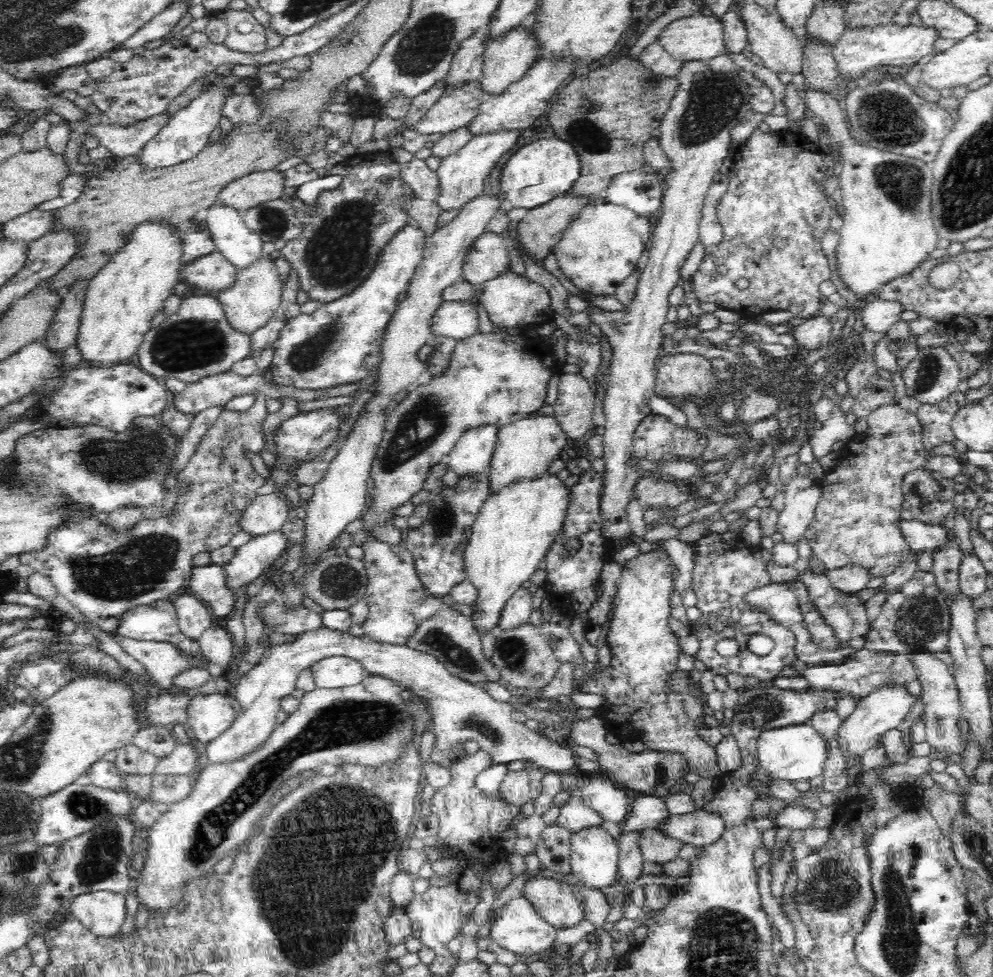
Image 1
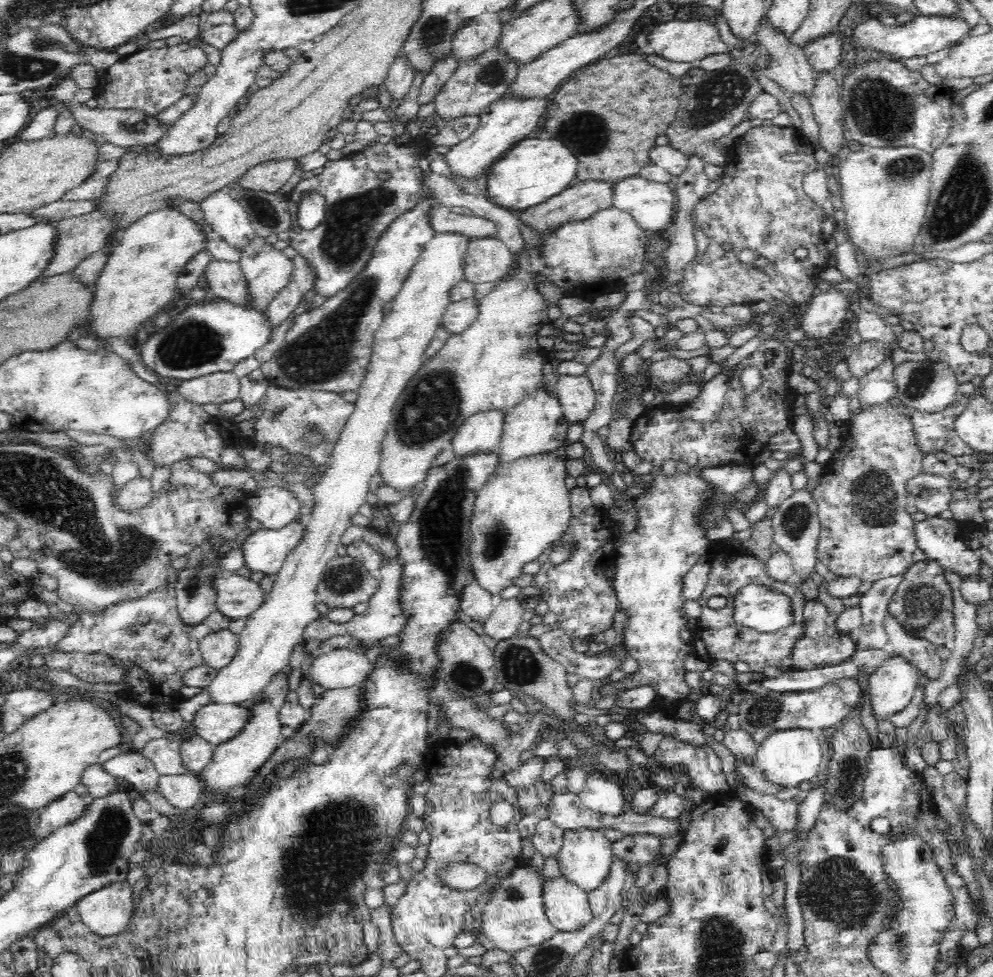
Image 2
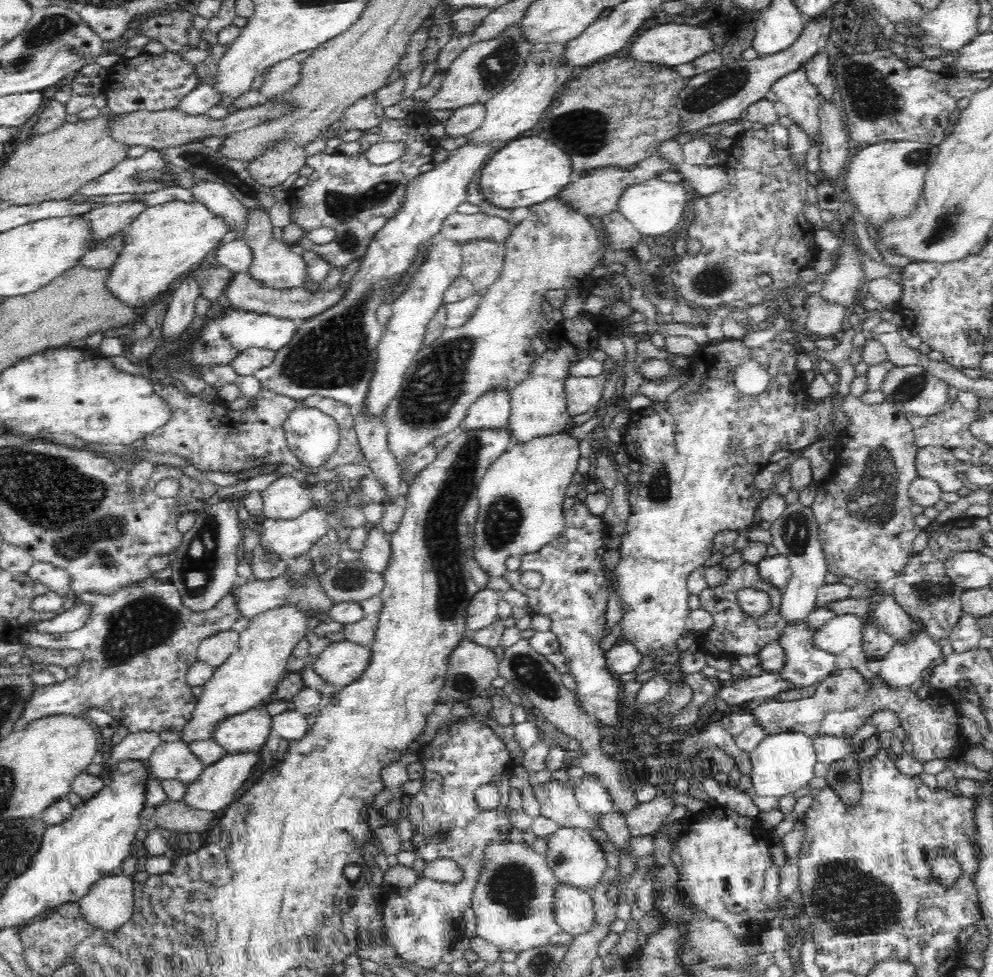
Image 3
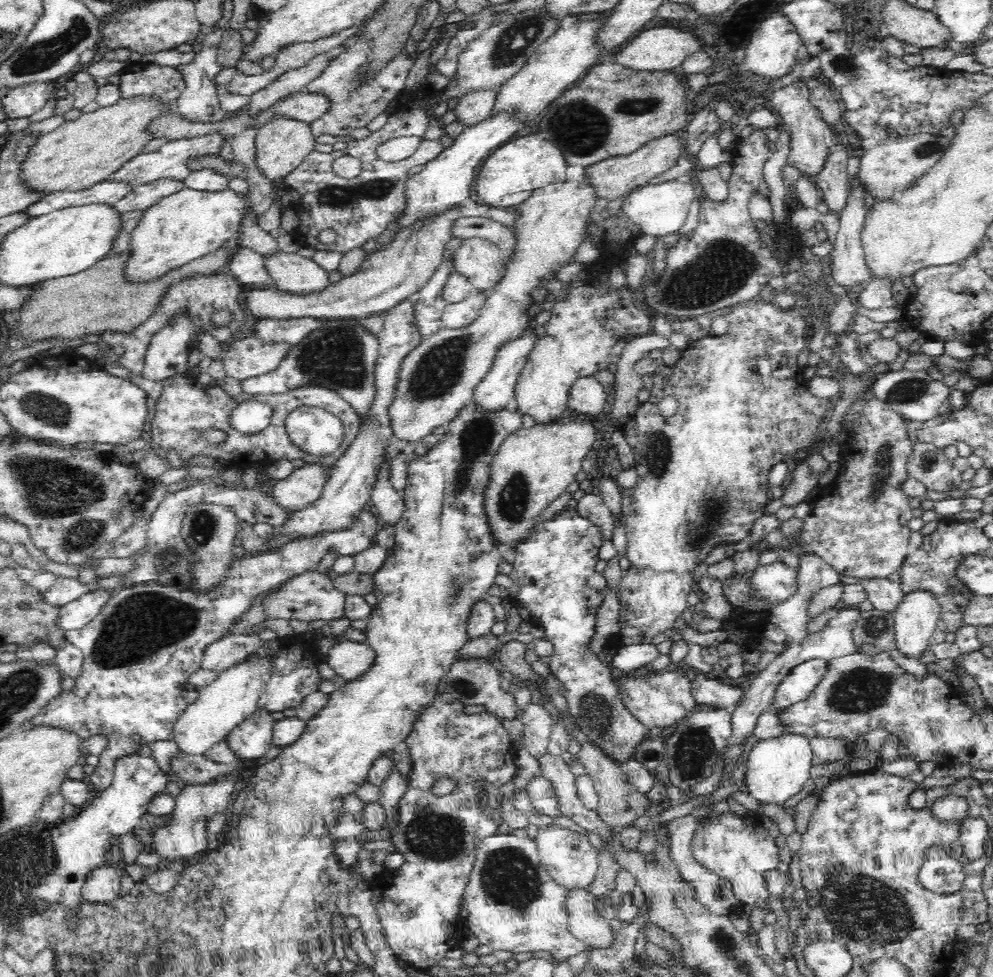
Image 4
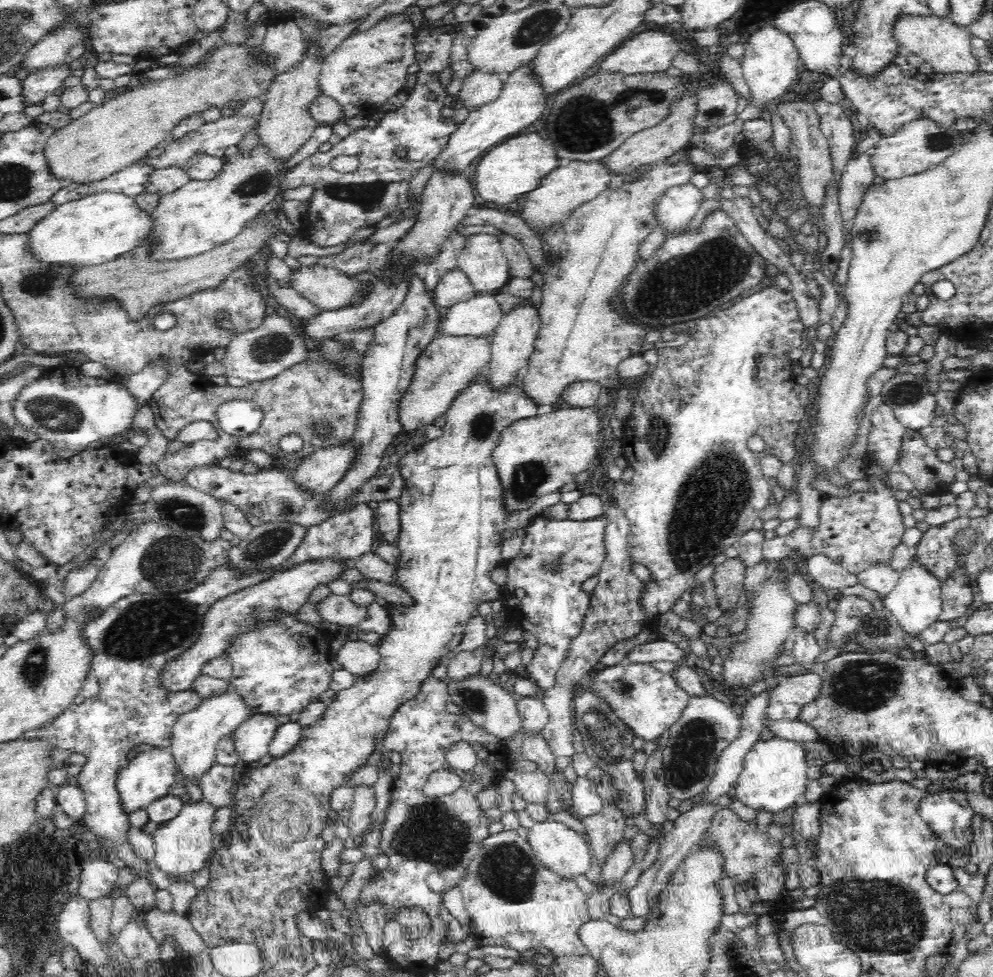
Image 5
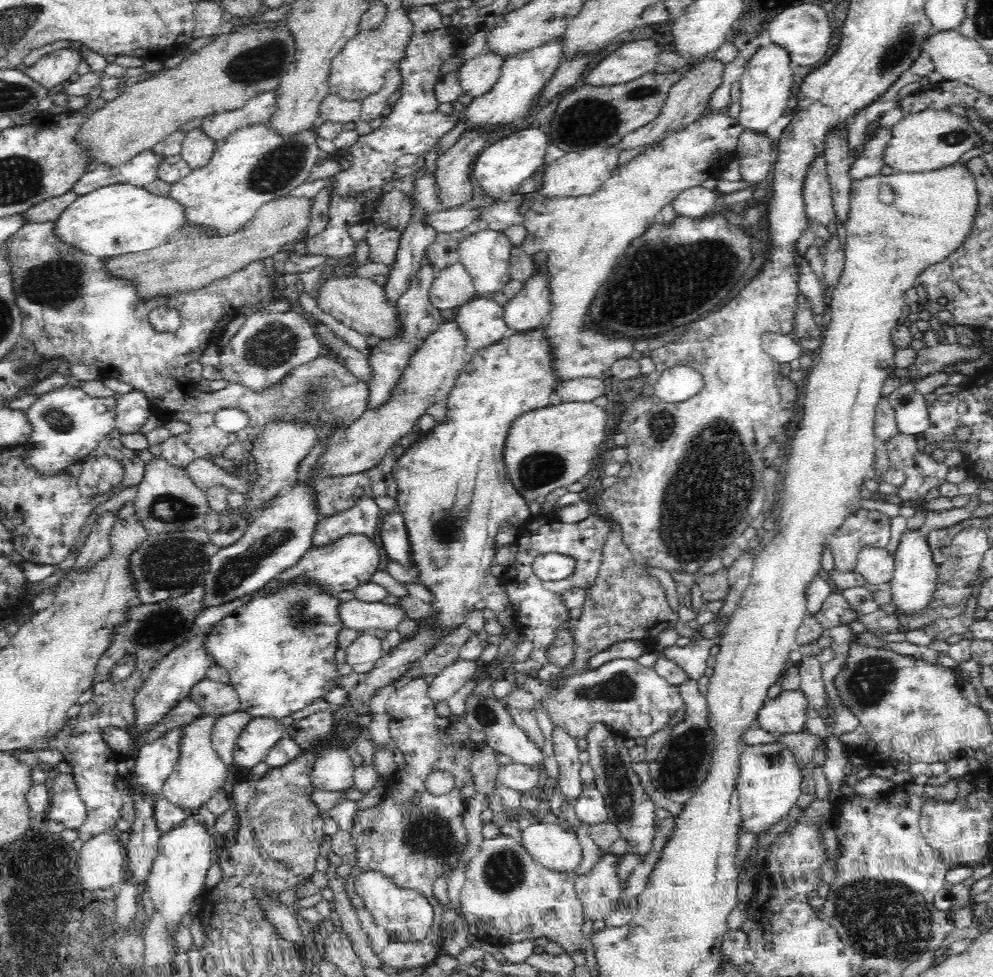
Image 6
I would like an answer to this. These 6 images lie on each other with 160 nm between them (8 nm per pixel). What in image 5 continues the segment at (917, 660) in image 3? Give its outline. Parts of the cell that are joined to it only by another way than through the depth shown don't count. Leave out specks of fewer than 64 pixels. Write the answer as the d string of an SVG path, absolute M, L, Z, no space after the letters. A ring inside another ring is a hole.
M916 557L908 562L908 566L900 572L900 577L895 584L894 590L888 592L883 600L884 607L896 617L904 634L917 638L917 634L929 627L933 622L940 620L941 607L941 582L936 575L932 575Z

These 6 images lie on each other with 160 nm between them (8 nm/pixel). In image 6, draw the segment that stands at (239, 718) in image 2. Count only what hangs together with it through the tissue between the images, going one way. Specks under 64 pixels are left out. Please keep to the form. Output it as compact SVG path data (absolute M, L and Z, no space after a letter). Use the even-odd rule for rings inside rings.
M253 717L233 746L234 764L254 768L283 740L284 732L280 719Z

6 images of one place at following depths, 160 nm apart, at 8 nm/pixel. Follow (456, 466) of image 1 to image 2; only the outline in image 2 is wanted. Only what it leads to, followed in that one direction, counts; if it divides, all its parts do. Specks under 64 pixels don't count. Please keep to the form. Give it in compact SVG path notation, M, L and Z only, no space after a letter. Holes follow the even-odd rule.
M496 409L476 411L457 428L449 447L458 458L498 450L505 418L506 413Z

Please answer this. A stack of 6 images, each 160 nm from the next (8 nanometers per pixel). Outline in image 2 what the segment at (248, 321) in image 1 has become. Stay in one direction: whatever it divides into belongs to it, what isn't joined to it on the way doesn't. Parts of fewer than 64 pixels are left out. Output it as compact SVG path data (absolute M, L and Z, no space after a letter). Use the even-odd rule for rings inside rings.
M254 234L254 236L243 246L242 259L239 262L244 277L248 279L248 291L254 302L250 306L254 309L264 311L267 304L290 282L290 274L294 270L294 262L288 256L284 256L280 250L276 250L266 237Z

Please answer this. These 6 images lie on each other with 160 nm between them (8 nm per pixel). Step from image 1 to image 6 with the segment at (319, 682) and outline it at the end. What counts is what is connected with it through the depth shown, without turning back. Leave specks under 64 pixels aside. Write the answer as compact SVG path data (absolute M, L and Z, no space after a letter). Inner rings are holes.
M372 631L359 633L346 648L346 662L361 677L370 673L382 656L382 642Z

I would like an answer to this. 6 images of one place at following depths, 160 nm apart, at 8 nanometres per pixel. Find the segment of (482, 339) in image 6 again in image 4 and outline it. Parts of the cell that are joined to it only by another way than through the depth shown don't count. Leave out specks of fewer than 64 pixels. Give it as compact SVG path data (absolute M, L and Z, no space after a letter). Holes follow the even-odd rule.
M473 289L464 300L447 304L441 316L443 328L458 329L474 324L486 302L486 296L487 292Z

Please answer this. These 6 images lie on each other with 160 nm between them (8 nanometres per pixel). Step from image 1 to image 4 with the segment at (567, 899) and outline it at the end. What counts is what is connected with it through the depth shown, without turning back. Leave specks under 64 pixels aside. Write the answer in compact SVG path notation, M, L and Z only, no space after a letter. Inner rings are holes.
M570 889L570 894L567 903L570 911L569 932L595 950L612 949L619 936L609 920L598 914L590 893L585 889Z

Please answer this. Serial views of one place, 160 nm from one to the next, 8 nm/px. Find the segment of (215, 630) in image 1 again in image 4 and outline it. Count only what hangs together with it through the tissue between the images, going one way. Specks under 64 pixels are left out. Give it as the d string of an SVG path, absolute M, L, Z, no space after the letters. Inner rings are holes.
M259 635L222 636L212 642L201 660L201 668L216 674L222 674L238 664L242 664L258 648L265 648L267 641Z

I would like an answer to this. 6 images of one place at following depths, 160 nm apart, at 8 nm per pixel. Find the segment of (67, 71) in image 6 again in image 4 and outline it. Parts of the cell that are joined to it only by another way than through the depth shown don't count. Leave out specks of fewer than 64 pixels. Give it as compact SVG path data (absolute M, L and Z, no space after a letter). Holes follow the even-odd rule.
M56 79L32 81L8 89L1 98L3 113L6 118L28 118L40 111L53 97Z

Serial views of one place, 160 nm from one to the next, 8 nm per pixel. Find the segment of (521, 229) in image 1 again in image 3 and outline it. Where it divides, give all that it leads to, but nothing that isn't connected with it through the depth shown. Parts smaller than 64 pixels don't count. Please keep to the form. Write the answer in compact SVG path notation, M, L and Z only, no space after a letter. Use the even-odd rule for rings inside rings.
M656 151L646 158L640 159L640 162L630 165L629 167L620 167L620 165L608 165L594 167L583 173L571 172L570 182L559 192L558 195L572 203L572 207L580 210L580 213L591 217L601 217L610 214L616 210L618 201L622 198L624 190L630 186L636 186L641 182L646 182L652 178L658 178L662 170L674 170L674 163L668 161L660 151Z

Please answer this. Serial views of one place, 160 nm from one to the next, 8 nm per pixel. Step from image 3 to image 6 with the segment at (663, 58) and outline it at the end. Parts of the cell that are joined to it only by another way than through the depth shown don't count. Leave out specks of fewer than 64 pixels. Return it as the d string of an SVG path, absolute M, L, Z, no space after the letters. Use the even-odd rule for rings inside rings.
M636 39L601 60L578 86L616 86L632 82L656 68L660 47L653 39Z

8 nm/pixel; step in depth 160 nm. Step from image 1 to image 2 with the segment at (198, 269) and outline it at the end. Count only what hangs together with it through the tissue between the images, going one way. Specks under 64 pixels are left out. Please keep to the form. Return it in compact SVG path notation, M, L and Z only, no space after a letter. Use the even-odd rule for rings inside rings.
M212 260L204 270L202 279L210 298L224 299L243 307L254 302L248 291L248 279L244 277L239 263Z

